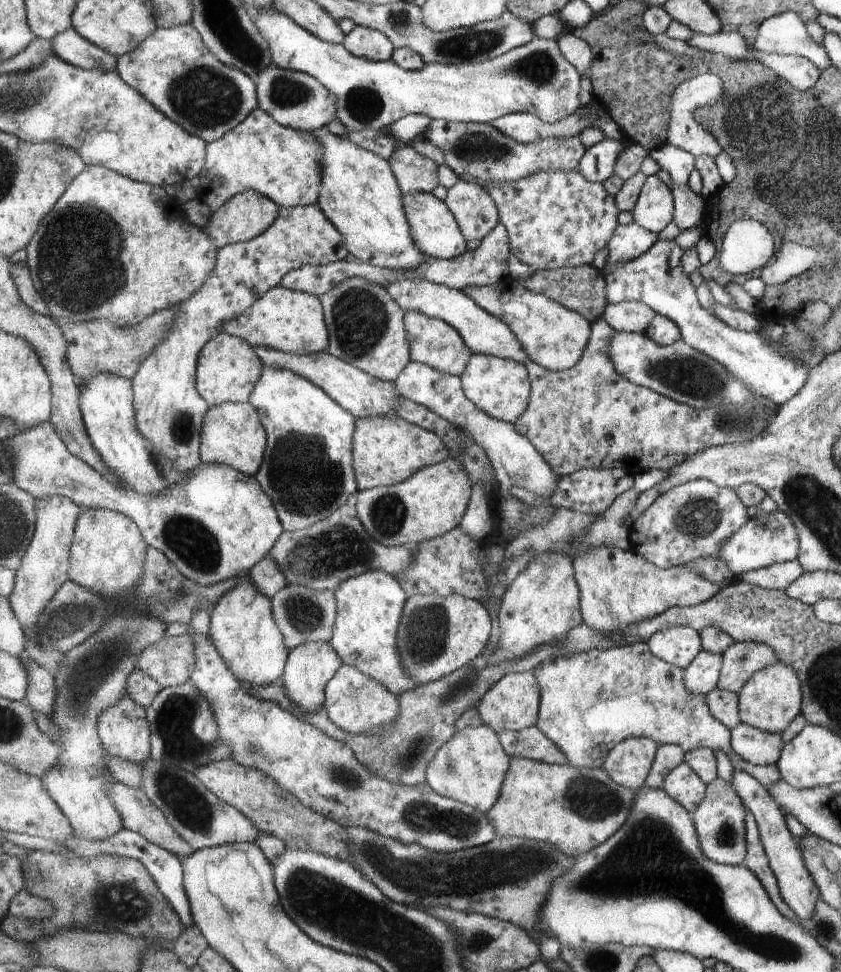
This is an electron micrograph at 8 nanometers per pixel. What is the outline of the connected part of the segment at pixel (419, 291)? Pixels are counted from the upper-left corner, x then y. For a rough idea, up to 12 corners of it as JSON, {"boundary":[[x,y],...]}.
{"boundary":[[400,279],[387,290],[404,311],[451,323],[474,353],[528,363],[503,319],[461,289]]}

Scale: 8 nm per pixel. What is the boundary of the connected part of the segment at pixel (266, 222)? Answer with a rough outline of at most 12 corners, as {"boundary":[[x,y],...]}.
{"boundary":[[254,190],[212,213],[205,231],[217,250],[275,224],[281,207]]}

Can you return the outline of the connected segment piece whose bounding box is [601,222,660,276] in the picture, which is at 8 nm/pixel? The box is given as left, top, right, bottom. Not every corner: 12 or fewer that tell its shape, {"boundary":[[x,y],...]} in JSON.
{"boundary":[[639,223],[619,225],[609,241],[609,264],[634,261],[649,252],[659,235]]}

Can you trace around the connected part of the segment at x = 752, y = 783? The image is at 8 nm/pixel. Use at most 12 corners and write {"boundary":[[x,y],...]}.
{"boundary":[[733,769],[783,902],[806,921],[819,900],[796,840],[764,786]]}

